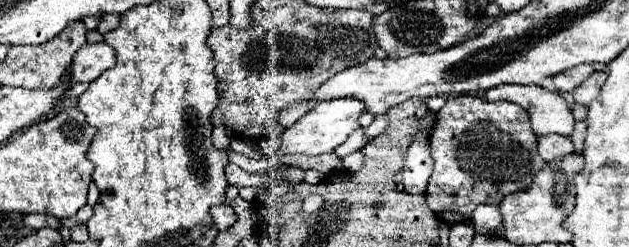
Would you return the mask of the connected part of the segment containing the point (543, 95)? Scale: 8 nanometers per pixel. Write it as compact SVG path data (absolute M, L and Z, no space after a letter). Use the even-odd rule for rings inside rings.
M495 86L485 92L487 100L507 100L523 106L529 112L533 132L537 136L573 134L573 114L565 98L541 86Z

